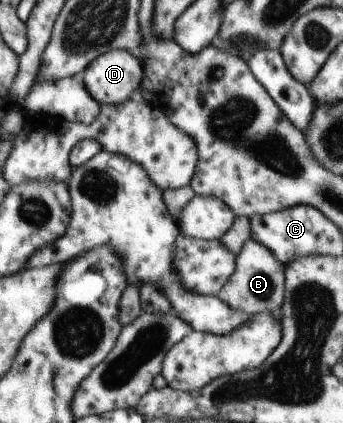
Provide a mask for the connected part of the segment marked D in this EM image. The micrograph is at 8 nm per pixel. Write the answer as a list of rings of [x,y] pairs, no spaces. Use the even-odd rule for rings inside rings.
[[[121,49],[108,50],[95,58],[82,75],[87,92],[104,105],[123,104],[137,97],[144,78],[142,61]]]

